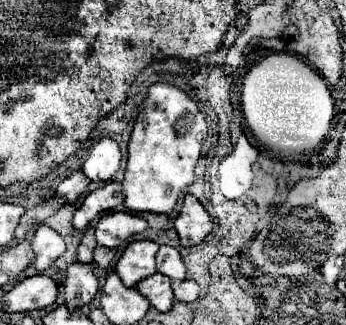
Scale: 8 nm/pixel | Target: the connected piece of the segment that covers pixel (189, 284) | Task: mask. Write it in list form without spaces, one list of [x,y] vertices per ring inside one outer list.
[[[184,279],[184,281],[172,281],[172,289],[174,289],[174,297],[178,301],[196,301],[200,295],[200,287],[196,281],[192,279]]]

